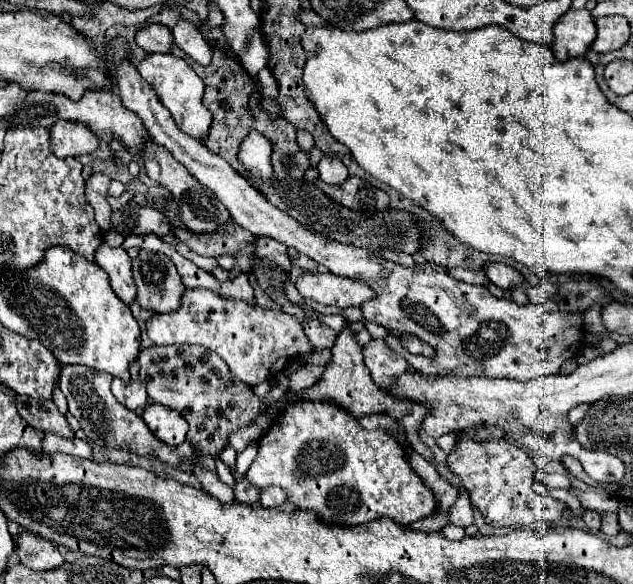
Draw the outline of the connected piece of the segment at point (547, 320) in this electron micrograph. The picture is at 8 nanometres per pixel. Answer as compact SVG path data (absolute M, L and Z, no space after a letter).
M123 62L121 68L113 70L113 76L117 80L117 90L121 96L121 102L133 110L135 114L139 114L139 118L143 118L143 122L147 122L147 130L153 136L153 140L161 146L165 146L203 186L207 186L231 212L233 220L247 228L251 234L255 236L271 236L279 242L283 242L285 246L293 246L297 252L307 254L309 258L313 258L317 264L325 266L329 272L339 274L339 276L347 276L347 278L355 278L361 282L367 282L373 286L373 290L377 292L377 298L371 302L365 302L361 306L365 320L377 322L385 328L403 332L403 334L413 334L419 340L427 342L429 346L433 346L433 350L437 352L435 358L425 358L425 356L411 356L409 352L405 352L403 348L397 350L401 352L409 366L417 372L423 372L427 376L439 376L439 374L455 374L455 376L487 376L487 378L509 378L509 380L533 380L533 378L541 378L541 376L549 376L549 374L557 374L559 366L573 358L581 346L583 346L583 314L593 306L593 304L607 304L611 302L611 296L607 292L605 286L597 284L597 282L589 282L589 280L569 280L557 286L555 296L551 296L549 300L541 302L541 304L525 304L519 306L511 300L503 300L503 298L495 298L485 286L475 286L475 284L467 284L461 280L451 278L443 266L437 264L423 264L417 270L407 270L395 262L389 262L385 258L375 258L369 256L363 248L351 248L339 242L331 242L319 234L315 234L313 230L309 230L307 226L301 226L299 222L295 222L295 218L287 216L285 212L281 212L279 208L275 208L273 204L269 204L253 186L247 184L245 178L241 178L239 174L235 174L235 170L217 154L211 154L211 150L207 150L205 144L197 142L195 138L183 134L169 110L165 110L165 106L157 100L157 94L151 90L151 86L147 86L147 82L139 76L137 68L131 62Z

